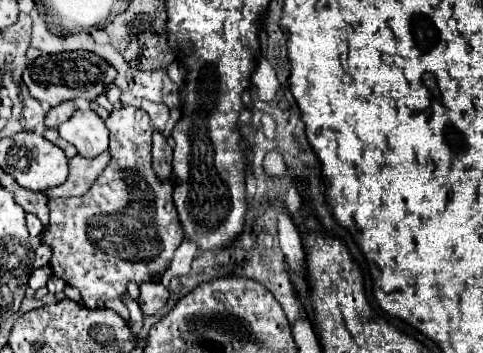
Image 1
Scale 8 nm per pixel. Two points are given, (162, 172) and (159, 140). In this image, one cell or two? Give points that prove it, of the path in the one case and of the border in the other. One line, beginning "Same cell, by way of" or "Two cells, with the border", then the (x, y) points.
Same cell, by way of (161, 156)

